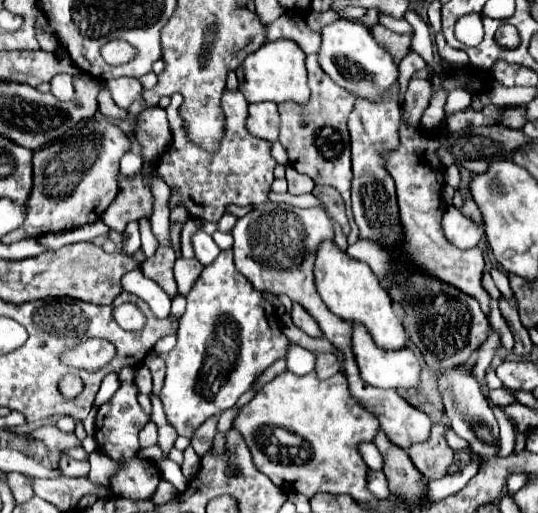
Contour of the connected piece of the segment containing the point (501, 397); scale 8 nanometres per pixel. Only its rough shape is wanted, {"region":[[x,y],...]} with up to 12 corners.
{"region":[[506,389],[490,391],[492,405],[506,407],[516,399]]}

